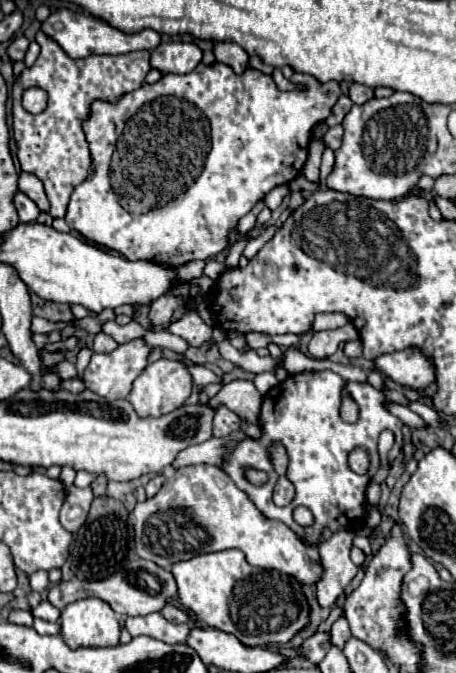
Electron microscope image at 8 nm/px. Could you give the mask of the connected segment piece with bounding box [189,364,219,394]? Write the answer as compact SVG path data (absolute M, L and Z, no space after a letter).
M189 364L189 372L191 372L191 376L193 376L193 380L195 380L197 388L199 388L199 394L203 392L203 388L205 388L207 384L219 382L219 378L217 378L211 370L207 370L205 366L201 366L201 364Z

